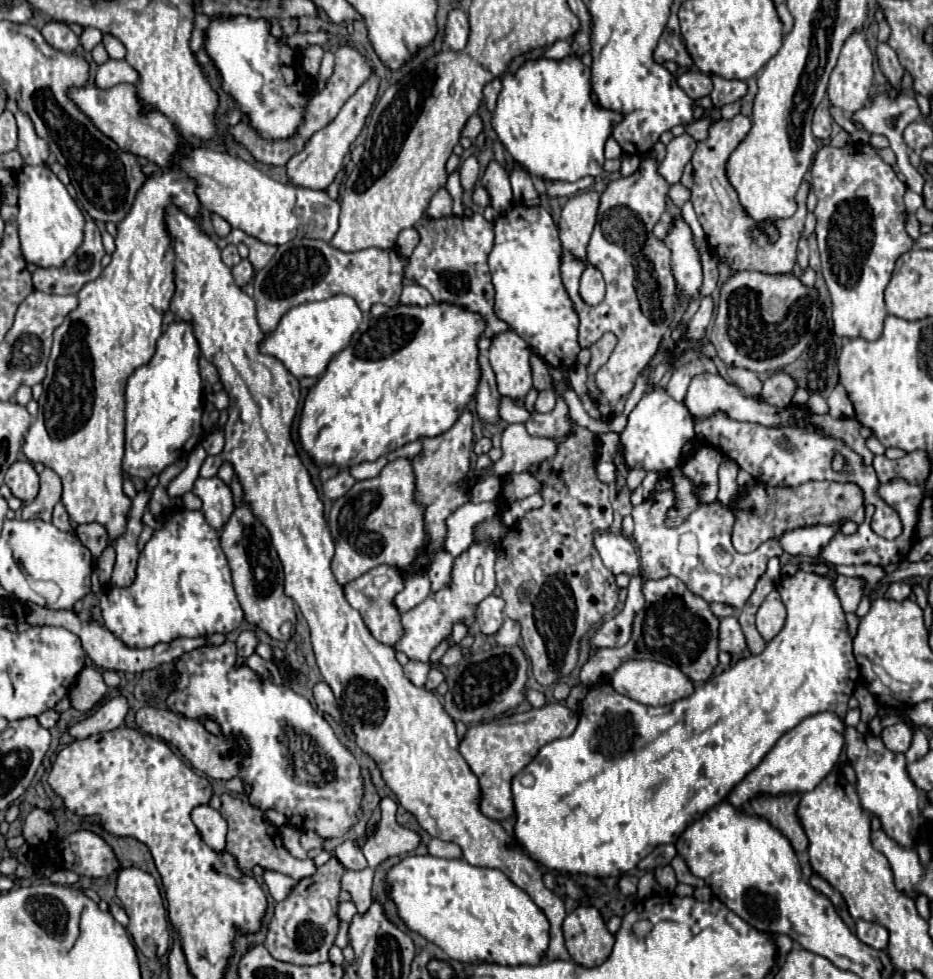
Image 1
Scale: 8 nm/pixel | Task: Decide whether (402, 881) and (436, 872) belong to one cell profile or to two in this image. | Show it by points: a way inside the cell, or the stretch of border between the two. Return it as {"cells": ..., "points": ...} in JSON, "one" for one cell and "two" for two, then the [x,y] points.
{"cells":"one","points":[[401,876],[411,878],[428,864]]}

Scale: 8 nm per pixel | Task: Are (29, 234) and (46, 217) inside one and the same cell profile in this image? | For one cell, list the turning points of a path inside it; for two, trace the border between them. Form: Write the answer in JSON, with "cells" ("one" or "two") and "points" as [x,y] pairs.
{"cells":"one","points":[[38,225]]}

